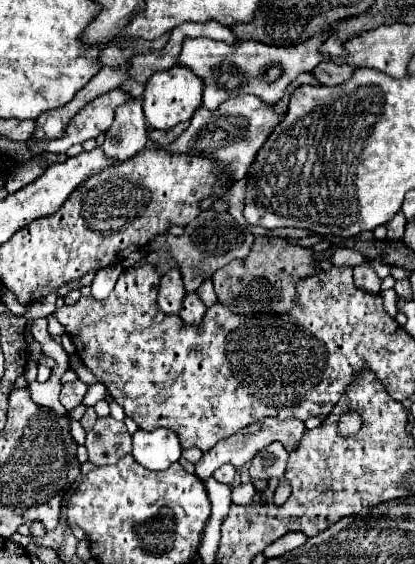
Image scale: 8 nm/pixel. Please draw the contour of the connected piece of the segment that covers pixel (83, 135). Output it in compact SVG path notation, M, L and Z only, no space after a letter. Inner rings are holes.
M115 88L101 96L97 96L93 102L85 104L79 114L75 114L61 138L49 140L49 142L37 142L35 138L27 140L27 148L33 156L39 156L41 152L67 152L73 144L83 144L85 140L95 140L99 134L107 132L113 122L113 112L119 104L127 100L127 92Z

